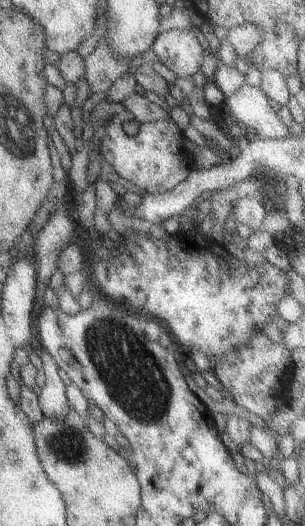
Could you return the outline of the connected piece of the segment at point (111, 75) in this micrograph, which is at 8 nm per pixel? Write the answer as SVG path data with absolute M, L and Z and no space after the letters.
M105 38L98 41L98 45L90 55L83 59L85 70L83 78L91 93L105 93L112 83L128 73L131 60L122 60L112 56L105 45Z

